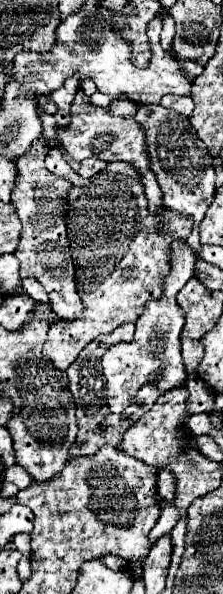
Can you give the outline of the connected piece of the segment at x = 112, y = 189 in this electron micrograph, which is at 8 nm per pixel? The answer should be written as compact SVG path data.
M51 147L45 157L45 167L53 175L71 183L65 221L75 261L77 289L85 305L83 317L51 325L43 345L43 355L53 363L53 367L67 371L67 367L93 339L111 333L123 323L135 323L145 303L161 297L161 277L169 271L169 237L187 239L193 223L189 217L169 209L165 215L153 217L147 211L147 199L137 171L123 161L107 163L101 173L91 179L83 179L69 167L61 149Z

